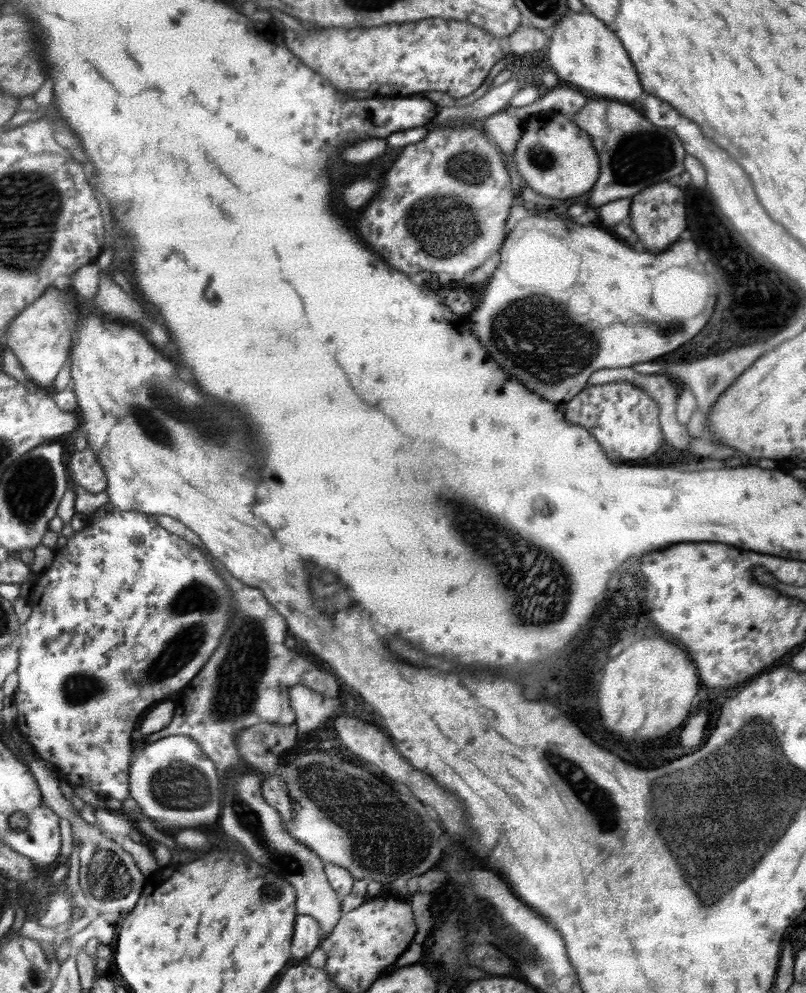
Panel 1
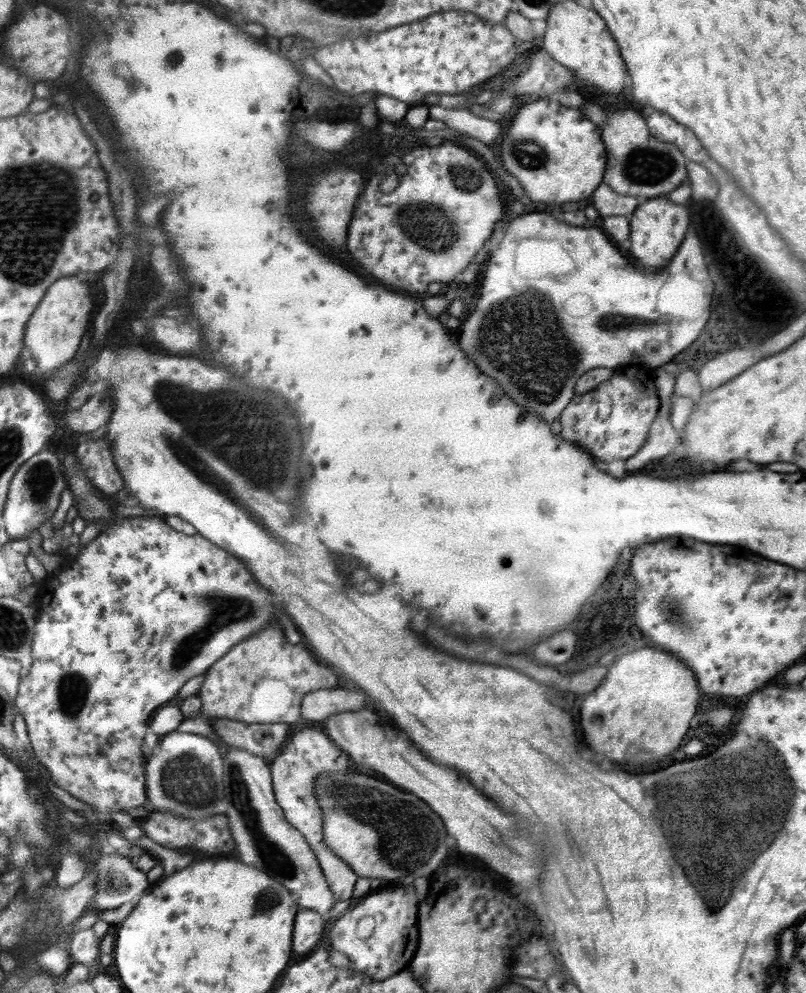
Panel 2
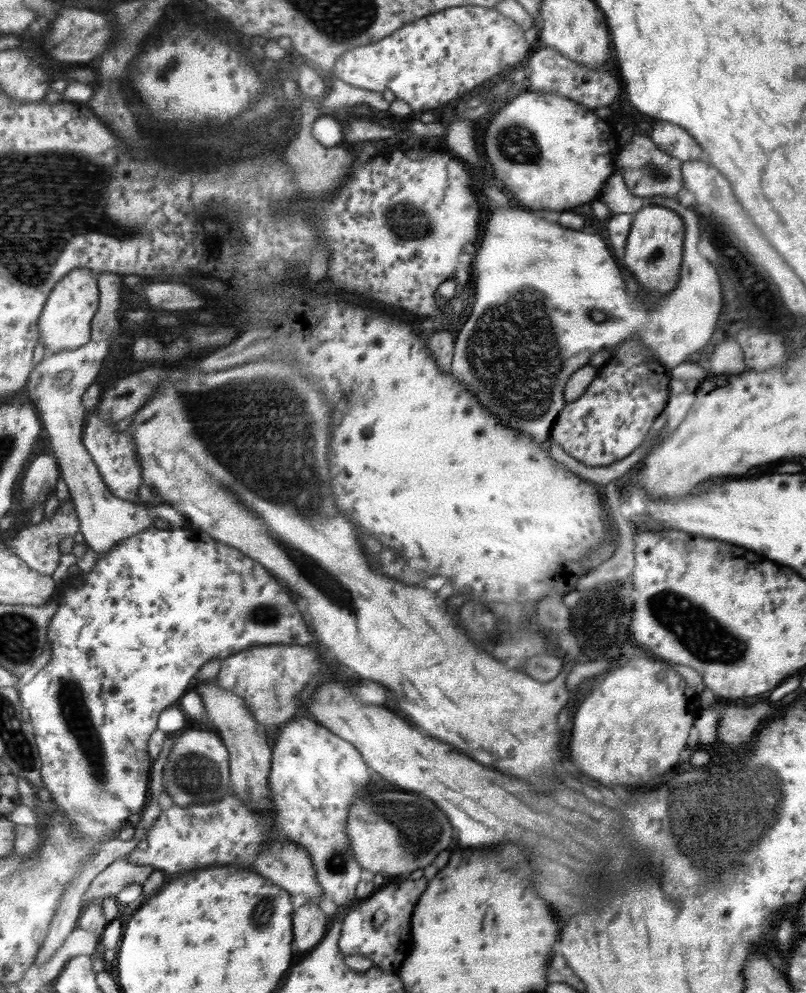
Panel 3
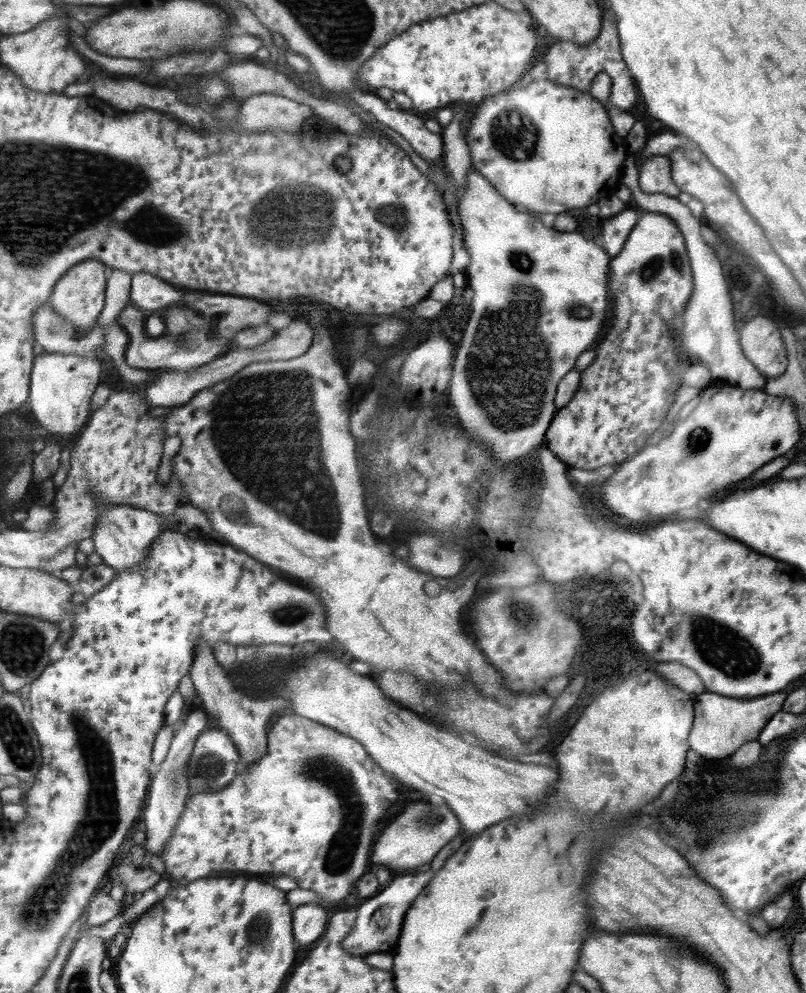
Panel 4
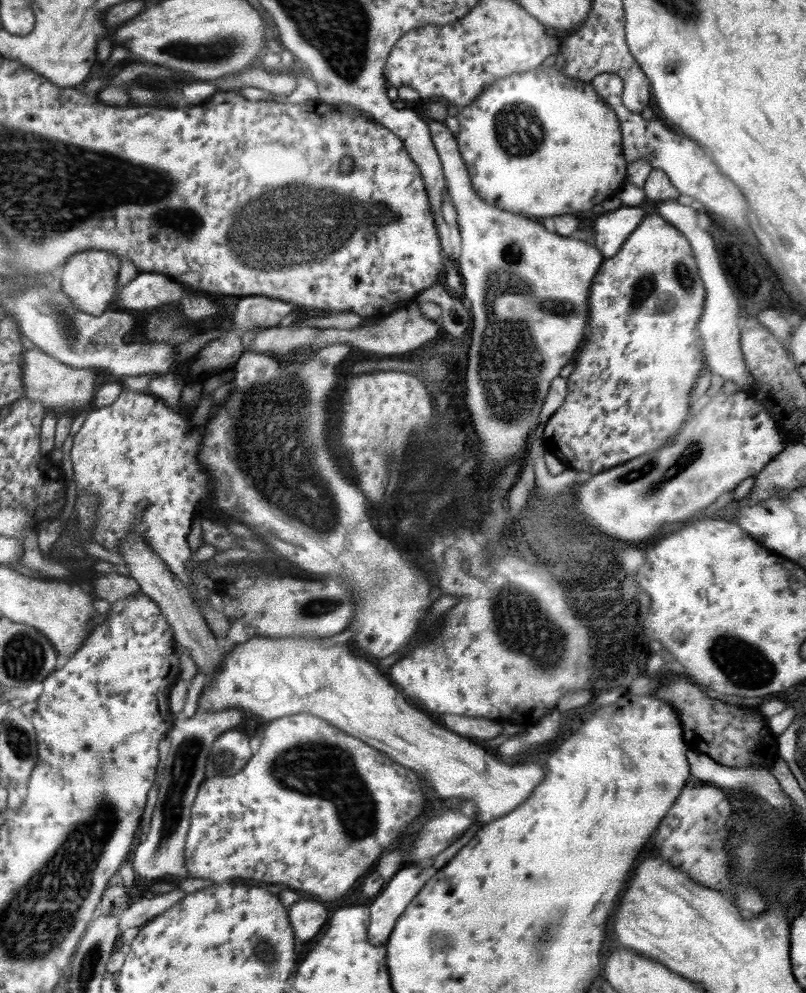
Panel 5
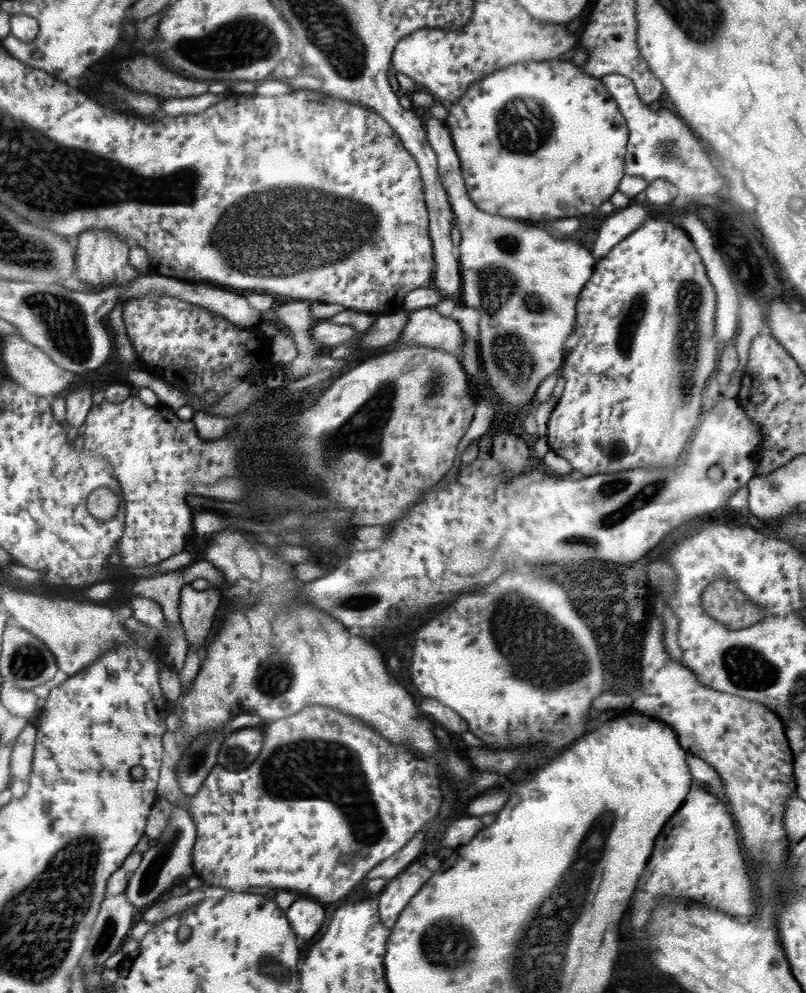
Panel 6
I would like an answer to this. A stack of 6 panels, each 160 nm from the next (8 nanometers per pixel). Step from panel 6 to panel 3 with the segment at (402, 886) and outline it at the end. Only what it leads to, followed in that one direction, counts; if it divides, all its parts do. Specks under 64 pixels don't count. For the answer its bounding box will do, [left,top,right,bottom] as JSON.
[339,878,426,972]

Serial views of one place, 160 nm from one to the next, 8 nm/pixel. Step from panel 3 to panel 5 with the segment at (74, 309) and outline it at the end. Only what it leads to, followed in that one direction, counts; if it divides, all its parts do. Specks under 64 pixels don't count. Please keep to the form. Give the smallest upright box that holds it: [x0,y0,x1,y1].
[62,250,120,316]

